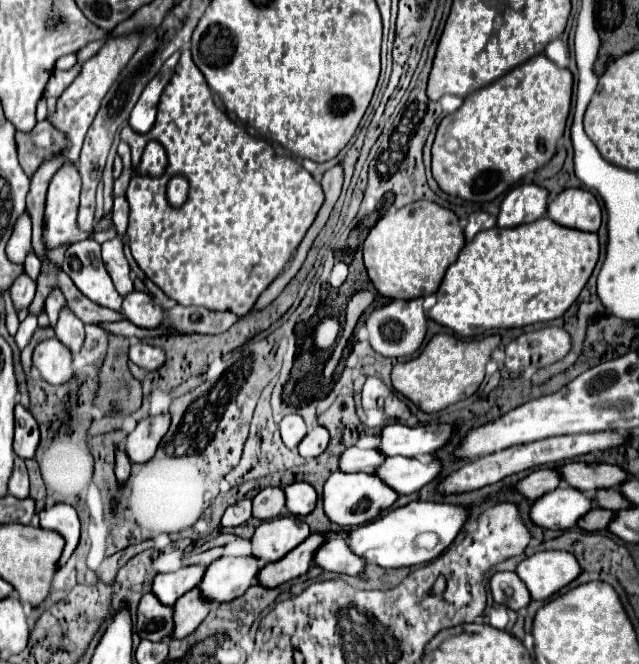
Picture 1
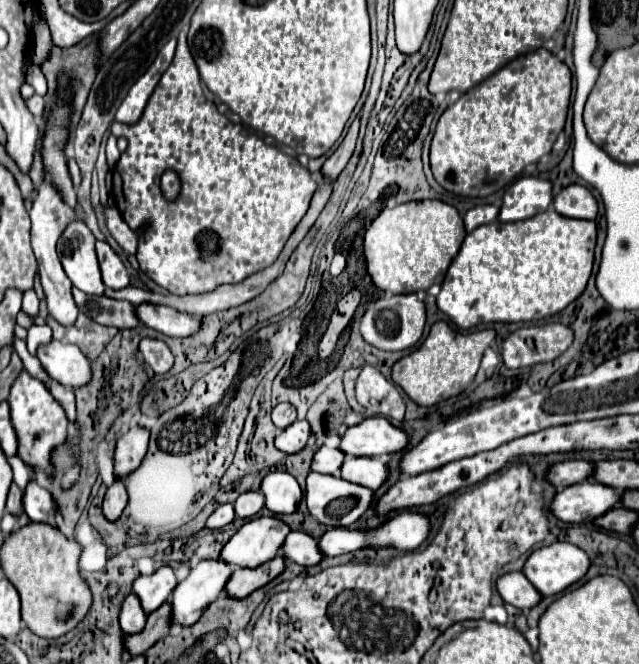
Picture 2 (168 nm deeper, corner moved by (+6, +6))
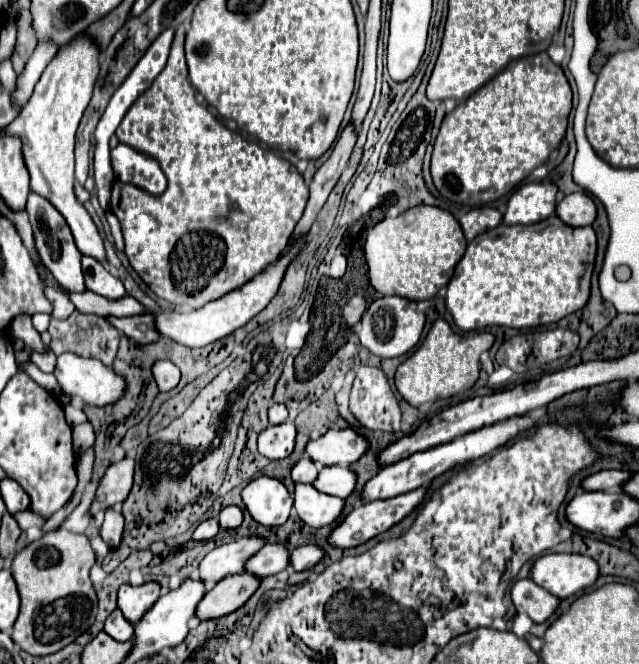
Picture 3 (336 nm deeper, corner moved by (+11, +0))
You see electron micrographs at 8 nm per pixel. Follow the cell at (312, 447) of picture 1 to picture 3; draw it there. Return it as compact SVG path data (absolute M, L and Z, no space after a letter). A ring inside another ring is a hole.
M292 422L268 426L260 432L258 452L268 460L288 458L294 450L294 438L296 438L296 428Z

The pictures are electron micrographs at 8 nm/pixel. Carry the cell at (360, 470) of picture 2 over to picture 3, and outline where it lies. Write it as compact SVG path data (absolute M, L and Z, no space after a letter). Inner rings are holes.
M324 466L318 472L312 486L318 492L346 498L352 494L352 490L356 486L356 474L348 466Z

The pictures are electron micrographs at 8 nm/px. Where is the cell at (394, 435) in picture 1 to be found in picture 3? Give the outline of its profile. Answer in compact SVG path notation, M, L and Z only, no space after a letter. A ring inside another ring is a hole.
M352 428L344 430L328 430L318 440L310 440L306 444L308 458L314 460L316 466L332 466L332 464L354 464L368 450L368 442L356 434Z

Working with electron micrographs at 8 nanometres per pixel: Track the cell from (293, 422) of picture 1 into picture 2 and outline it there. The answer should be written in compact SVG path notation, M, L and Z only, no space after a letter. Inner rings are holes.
M277 404L273 408L273 424L283 430L283 426L291 426L297 420L297 412L291 404Z

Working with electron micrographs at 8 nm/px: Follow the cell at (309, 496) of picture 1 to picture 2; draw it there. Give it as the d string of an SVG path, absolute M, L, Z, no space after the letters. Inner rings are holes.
M271 472L261 482L265 506L273 514L293 514L303 498L299 482L289 472Z

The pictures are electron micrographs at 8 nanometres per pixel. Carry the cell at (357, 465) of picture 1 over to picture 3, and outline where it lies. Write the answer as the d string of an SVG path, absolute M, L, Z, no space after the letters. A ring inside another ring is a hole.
M302 456L302 458L292 466L292 480L294 480L294 482L312 484L316 476L318 476L318 468L314 466L314 462L312 462L308 456Z

